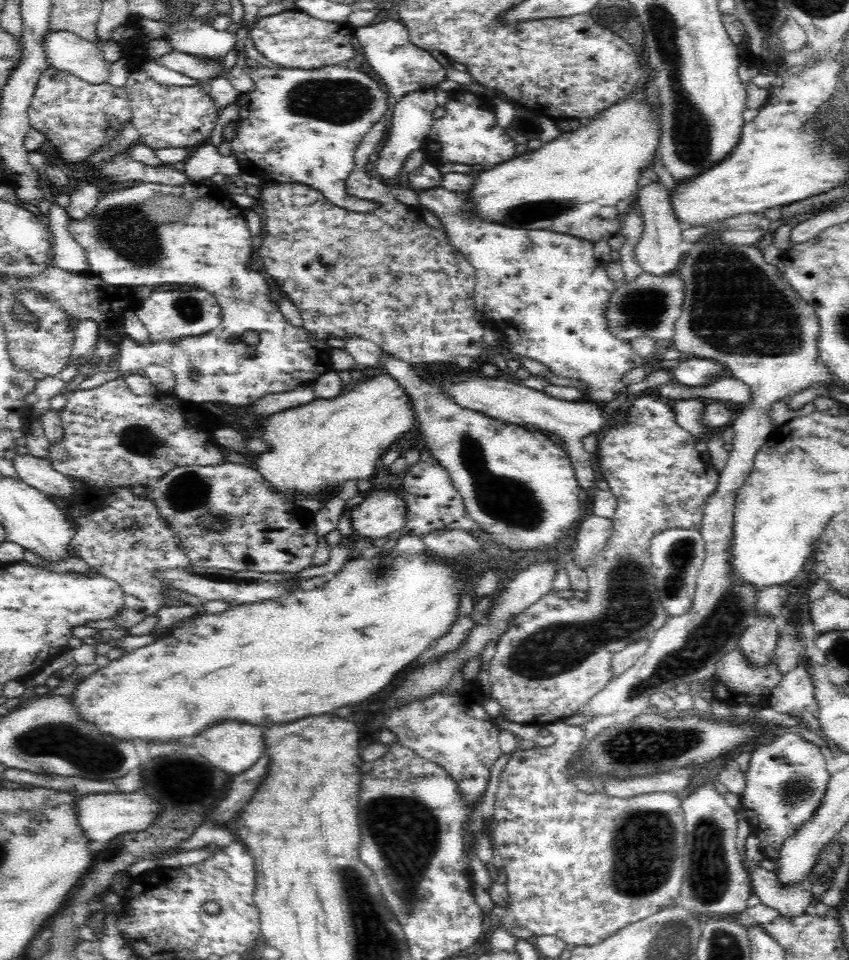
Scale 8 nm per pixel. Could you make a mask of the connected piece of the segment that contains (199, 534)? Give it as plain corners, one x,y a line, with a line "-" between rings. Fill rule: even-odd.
230,461
210,466
176,467
154,480
145,495
160,509
164,523
168,523
168,527
172,527
172,531
180,537
190,564
201,570
297,573
312,564
312,556
318,544
318,536
311,520
313,515
296,507
294,502
288,501
280,492
275,492
275,488
252,467
-
208,514
211,518
222,519
226,528
201,528
199,520

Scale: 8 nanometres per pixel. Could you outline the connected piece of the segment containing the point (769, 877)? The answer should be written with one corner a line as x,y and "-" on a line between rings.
750,833
744,844
744,869
750,874
755,896
760,897
761,904
775,909
782,917
798,917
810,910
814,902
810,891
811,882
805,881
794,887
784,887
778,876
761,866
764,861
763,849
758,837

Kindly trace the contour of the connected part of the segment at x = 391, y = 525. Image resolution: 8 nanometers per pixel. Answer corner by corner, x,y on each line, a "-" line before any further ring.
380,486
364,497
361,504
350,510
354,532
372,540
397,535
407,519
407,507
401,494

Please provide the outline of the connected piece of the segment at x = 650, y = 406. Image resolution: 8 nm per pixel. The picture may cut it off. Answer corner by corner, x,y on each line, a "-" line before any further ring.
647,390
644,394
640,393
631,405
626,410
626,424
618,424
600,435
597,455
600,475
608,483
618,505
611,518
614,531
598,552
594,564
585,568
589,582
586,599
560,598
546,592
546,596
512,618
508,630
496,645
496,653
487,669
490,698
500,703
500,716
508,721
538,729
574,715
614,678
611,673
613,656
636,640
649,640
671,618
656,594
652,559
648,551
650,539
667,528
699,529
703,506
718,486
719,473
711,462
701,458
694,437
676,423
671,401
654,396

